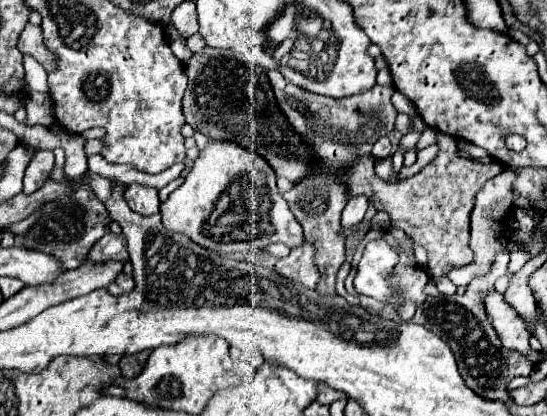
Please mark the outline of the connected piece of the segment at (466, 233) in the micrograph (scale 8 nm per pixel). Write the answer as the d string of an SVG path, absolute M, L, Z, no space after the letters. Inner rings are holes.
M444 133L436 137L438 155L414 177L406 181L388 183L374 175L374 159L360 157L352 169L344 169L342 183L348 189L348 197L364 195L376 207L390 215L394 227L400 227L406 235L412 235L414 243L422 245L428 253L428 269L434 277L447 275L454 267L464 267L474 261L474 253L468 245L470 239L470 209L474 205L474 195L482 185L502 173L500 163L476 163L460 157L456 151L456 139Z

